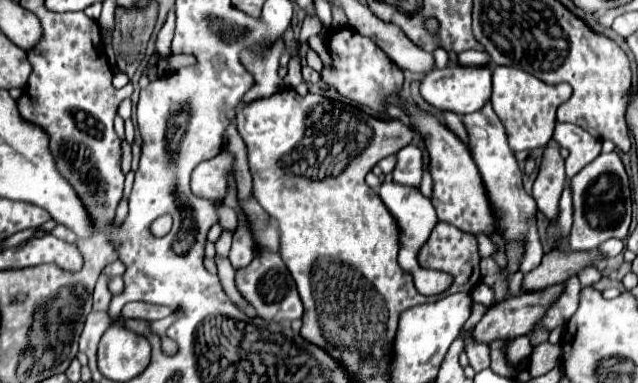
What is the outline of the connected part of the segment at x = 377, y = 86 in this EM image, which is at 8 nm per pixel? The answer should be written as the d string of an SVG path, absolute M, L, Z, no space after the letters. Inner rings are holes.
M332 29L330 31L330 39L328 39L328 49L334 57L334 67L336 71L322 71L322 81L330 87L334 87L338 93L342 93L344 97L356 101L356 103L364 103L370 105L374 109L382 109L382 99L386 95L396 95L402 87L402 71L398 65L394 65L394 61L390 61L386 57L386 53L382 53L382 49L378 49L378 45L356 33L354 29Z

